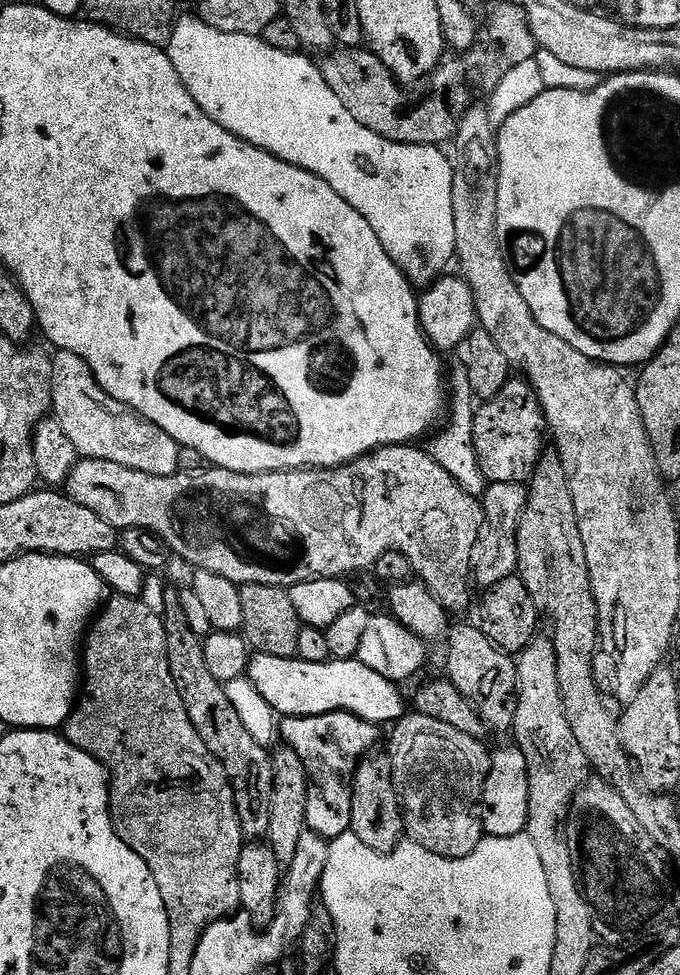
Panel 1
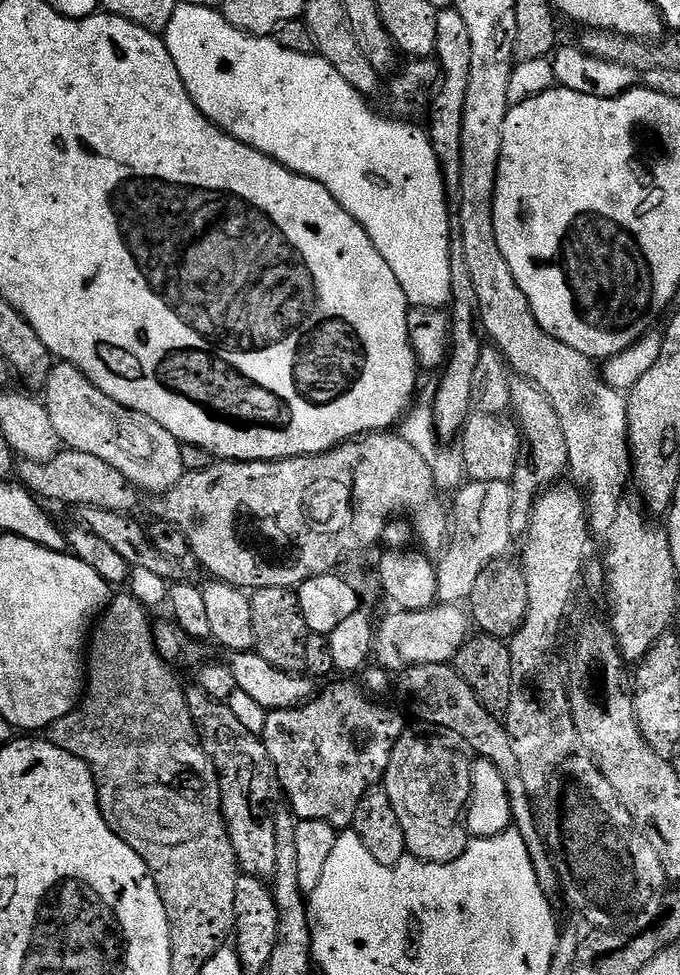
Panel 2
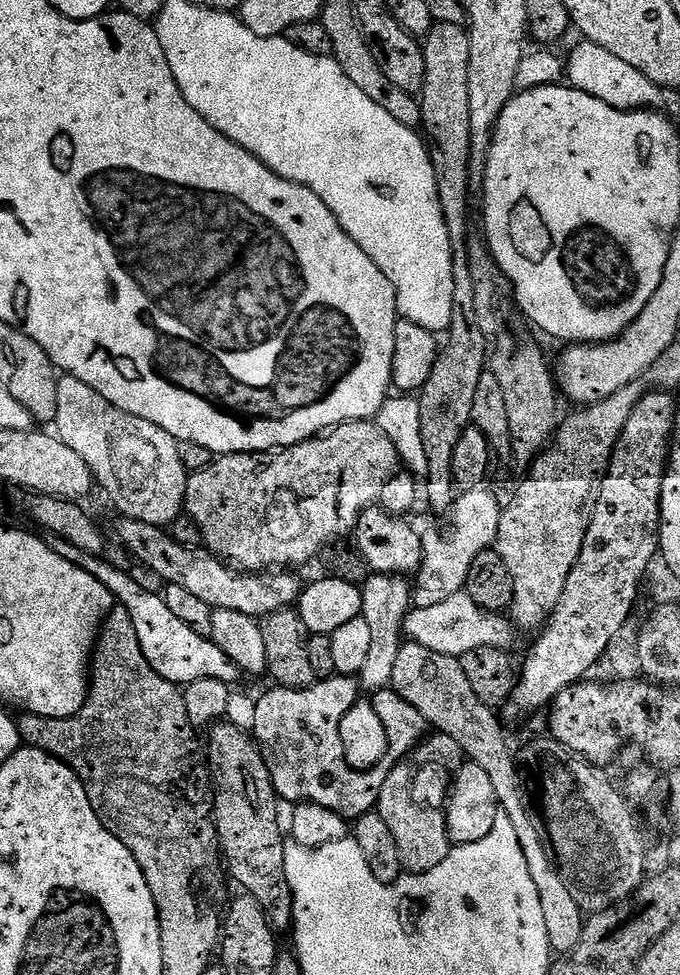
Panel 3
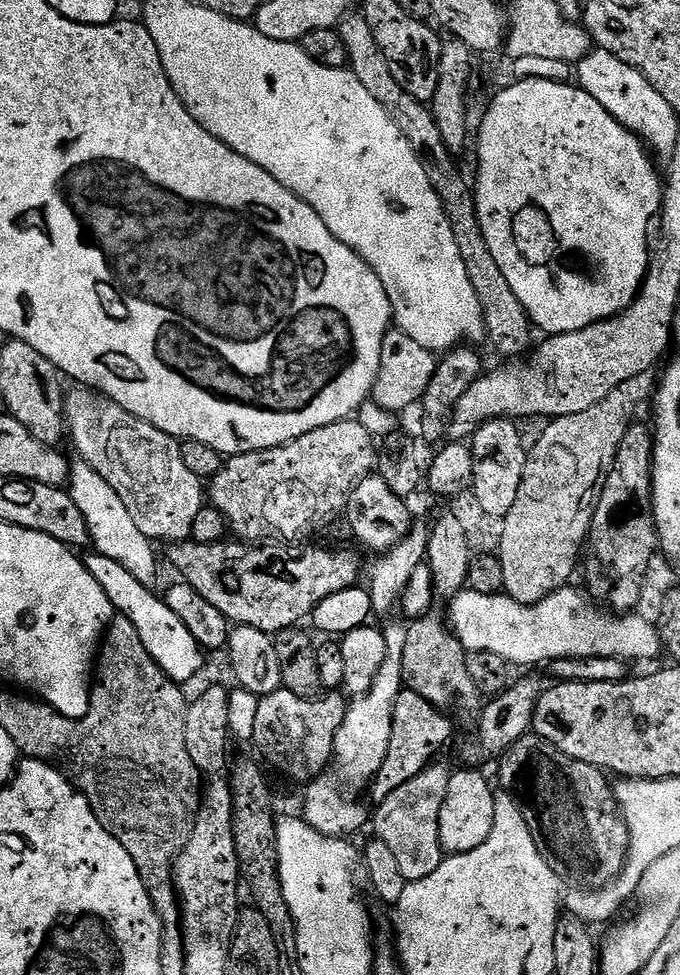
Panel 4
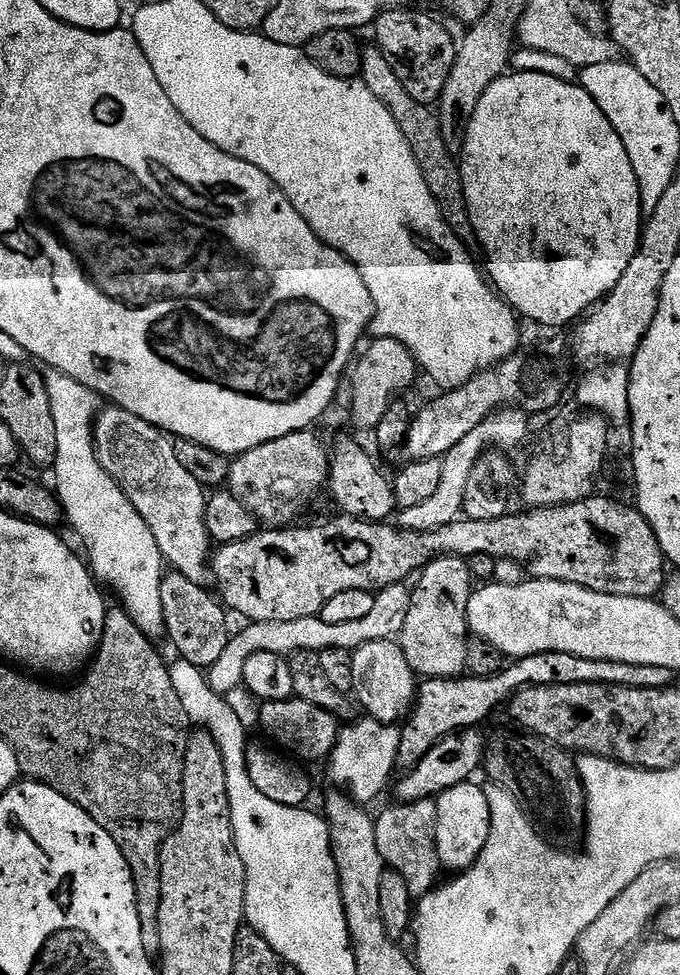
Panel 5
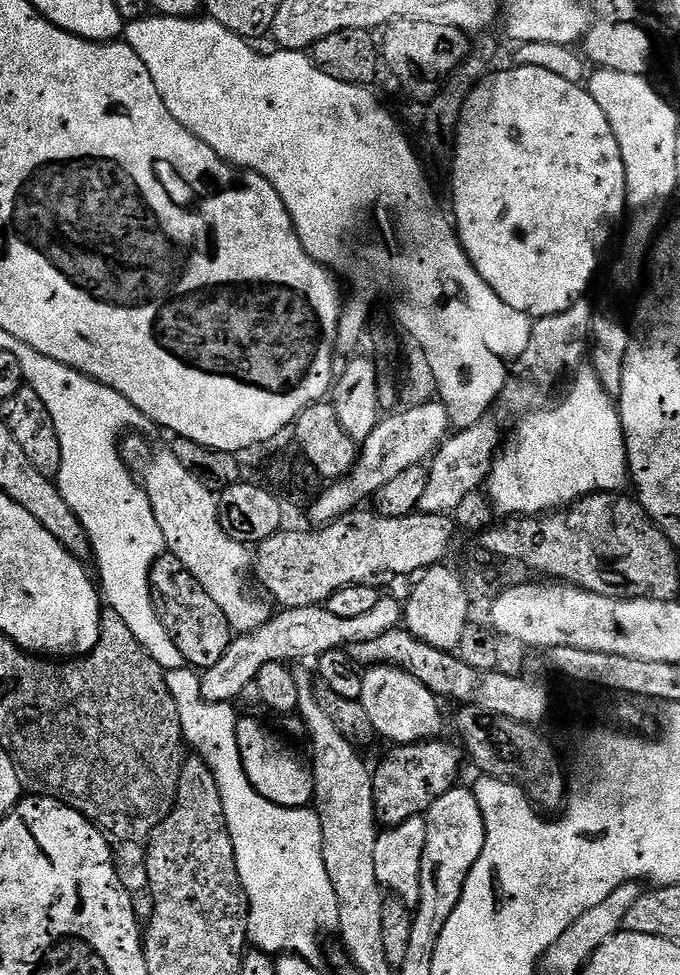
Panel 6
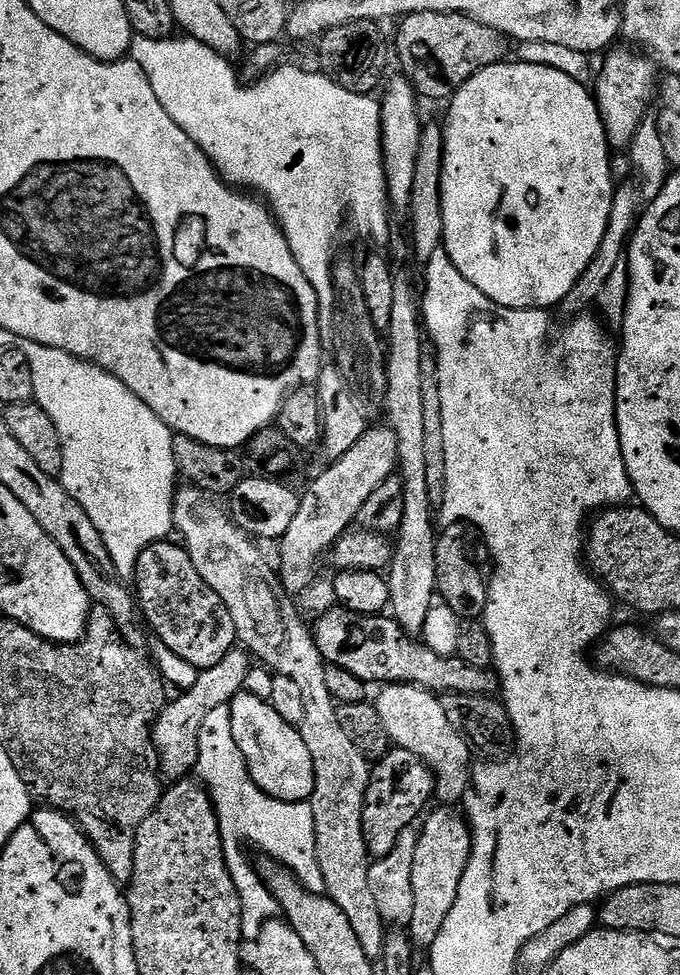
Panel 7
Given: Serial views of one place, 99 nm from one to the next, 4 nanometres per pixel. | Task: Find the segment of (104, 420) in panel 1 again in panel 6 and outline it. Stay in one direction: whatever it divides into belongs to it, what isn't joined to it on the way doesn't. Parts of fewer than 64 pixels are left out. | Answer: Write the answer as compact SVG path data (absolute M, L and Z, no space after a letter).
M140 434L123 437L120 457L150 498L165 549L178 558L194 578L198 578L202 590L206 590L206 594L210 594L222 609L222 614L226 614L226 622L230 622L233 633L253 632L272 619L274 612L268 609L269 601L252 596L252 588L248 585L248 576L250 580L254 572L254 556L249 545L234 542L234 538L222 530L217 493L202 486L202 482L198 482L198 478L194 478L178 458L174 458L171 447L155 448Z

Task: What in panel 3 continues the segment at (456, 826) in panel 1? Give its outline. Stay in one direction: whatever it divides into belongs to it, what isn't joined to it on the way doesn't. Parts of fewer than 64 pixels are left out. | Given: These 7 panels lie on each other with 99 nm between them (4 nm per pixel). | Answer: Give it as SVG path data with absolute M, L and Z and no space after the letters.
M432 734L417 747L416 751L405 756L400 763L388 769L386 782L380 788L380 803L378 811L382 822L390 826L390 834L394 834L394 842L398 842L398 854L400 866L405 873L429 872L434 870L447 858L454 845L448 837L448 814L446 805L448 794L452 790L454 773L461 764L465 763L466 757L461 752L458 742L454 738Z

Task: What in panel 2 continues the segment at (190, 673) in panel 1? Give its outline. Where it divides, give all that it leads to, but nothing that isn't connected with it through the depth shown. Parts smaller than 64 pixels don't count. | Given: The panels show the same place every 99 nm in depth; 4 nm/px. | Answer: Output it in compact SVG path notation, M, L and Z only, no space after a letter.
M199 686L189 687L186 694L200 745L214 762L216 773L219 774L224 821L237 864L247 876L271 879L276 872L275 853L278 850L274 822L279 807L278 798L281 799L282 793L277 771L264 741L235 717L225 701L210 698Z

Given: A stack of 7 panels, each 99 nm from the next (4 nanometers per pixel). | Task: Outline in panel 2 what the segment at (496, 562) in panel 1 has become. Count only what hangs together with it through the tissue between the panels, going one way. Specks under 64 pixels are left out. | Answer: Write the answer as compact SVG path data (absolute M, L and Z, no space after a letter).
M478 482L465 483L455 493L456 512L454 508L454 528L460 533L449 539L436 564L438 574L439 603L444 606L460 606L470 598L474 582L495 560L507 557L508 547L512 544L514 533L510 526L510 510L514 506L514 494L511 483Z

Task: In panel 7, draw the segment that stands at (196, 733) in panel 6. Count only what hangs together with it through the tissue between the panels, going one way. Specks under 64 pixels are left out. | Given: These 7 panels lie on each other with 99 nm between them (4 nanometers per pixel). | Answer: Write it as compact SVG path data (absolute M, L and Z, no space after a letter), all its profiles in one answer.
M218 706L218 710L210 710L206 714L206 722L202 722L202 734L198 734L198 762L194 769L199 783L208 789L208 795L212 798L212 806L216 810L216 816L220 820L220 836L224 839L224 857L226 866L230 870L230 878L234 878L234 890L238 890L238 898L242 906L242 930L241 937L245 941L254 942L260 936L260 927L277 915L276 900L270 894L270 890L260 880L255 870L253 861L248 861L240 840L248 844L264 844L269 857L284 864L293 874L300 879L312 892L324 892L324 879L322 870L318 866L316 857L316 835L314 834L314 814L311 803L291 804L275 800L273 796L267 796L250 778L246 758L242 758L242 750L238 750L238 742L234 742L234 730L230 730L230 707Z

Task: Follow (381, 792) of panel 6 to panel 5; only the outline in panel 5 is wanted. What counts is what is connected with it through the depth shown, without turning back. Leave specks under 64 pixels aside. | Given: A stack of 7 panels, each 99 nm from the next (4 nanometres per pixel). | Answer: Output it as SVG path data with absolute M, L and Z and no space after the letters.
M479 727L463 728L461 732L452 732L442 737L415 766L403 773L404 777L401 780L399 777L395 781L395 799L402 804L431 800L454 786L469 783L475 777L472 775L478 770L481 771L484 763L486 736L483 736L480 731Z

